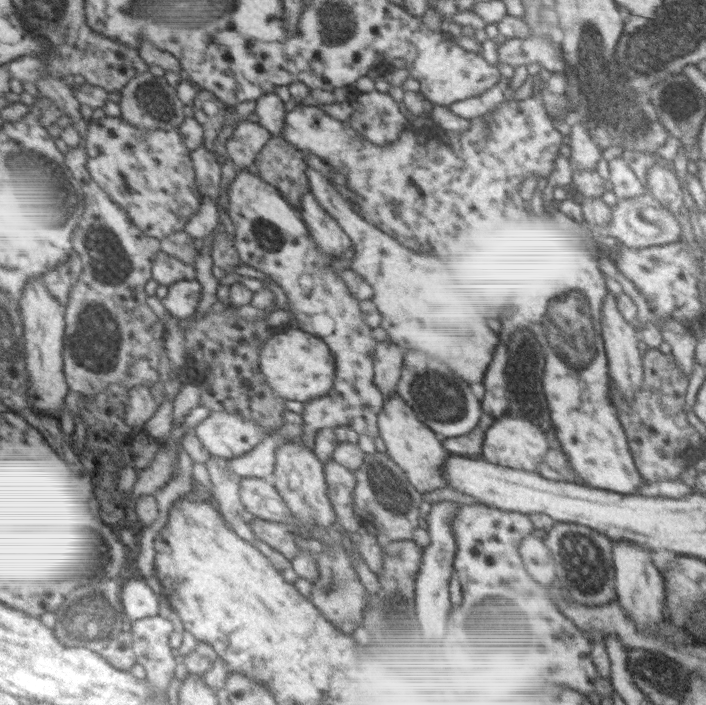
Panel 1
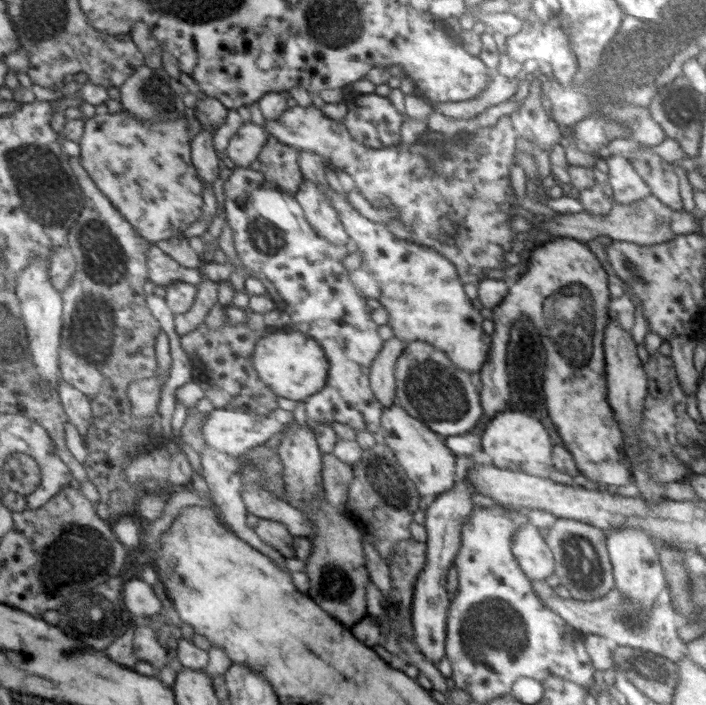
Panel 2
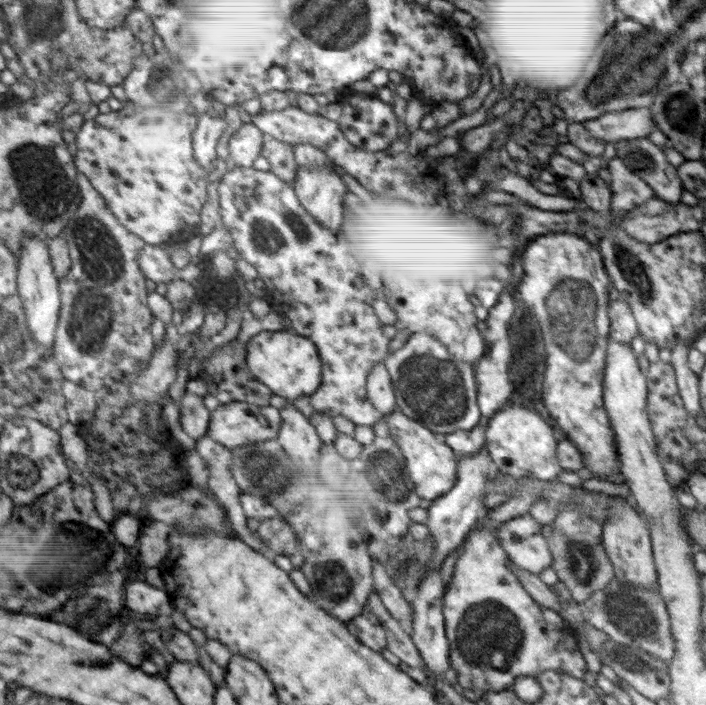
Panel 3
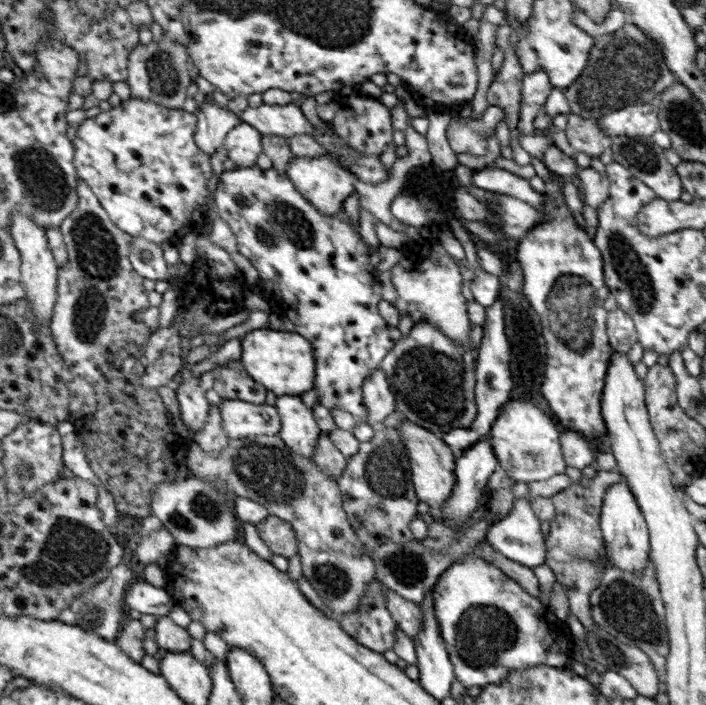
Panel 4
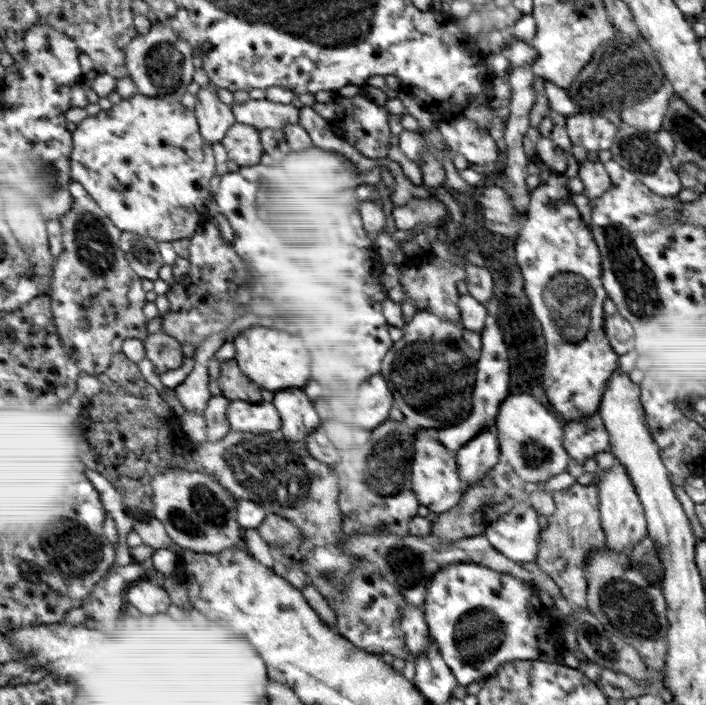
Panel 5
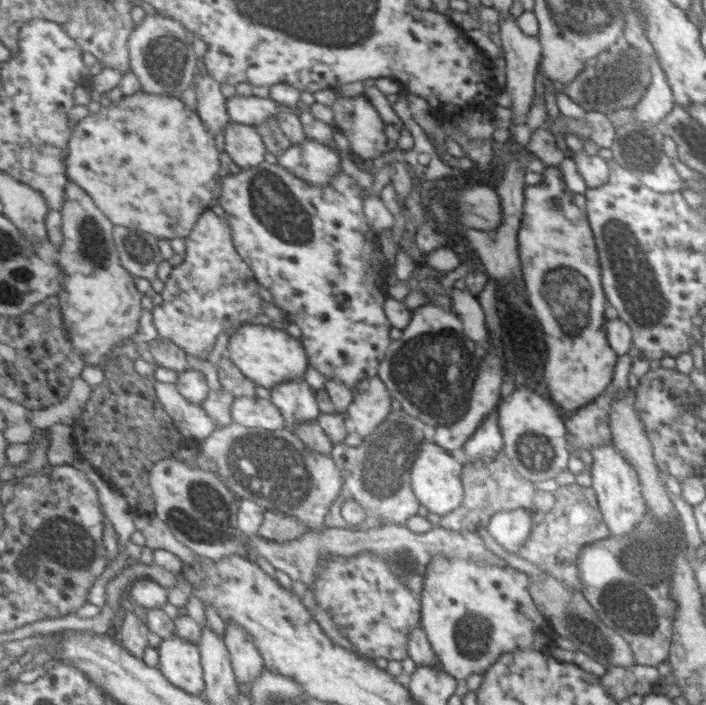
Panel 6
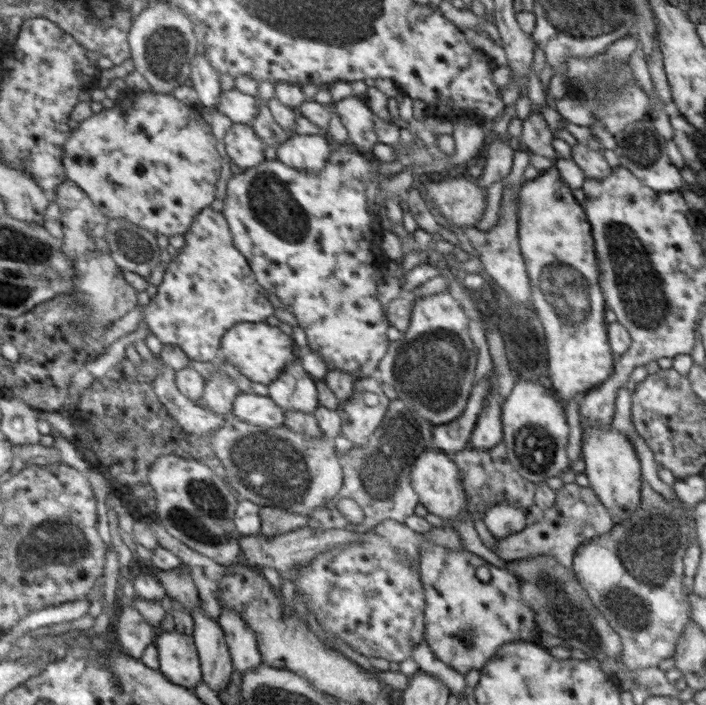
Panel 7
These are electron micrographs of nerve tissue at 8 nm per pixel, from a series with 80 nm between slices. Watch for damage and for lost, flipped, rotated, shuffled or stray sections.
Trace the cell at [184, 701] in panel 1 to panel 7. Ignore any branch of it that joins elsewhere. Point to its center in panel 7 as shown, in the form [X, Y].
[179, 659]

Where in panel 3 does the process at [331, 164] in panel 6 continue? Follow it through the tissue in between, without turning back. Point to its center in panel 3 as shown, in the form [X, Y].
[323, 193]

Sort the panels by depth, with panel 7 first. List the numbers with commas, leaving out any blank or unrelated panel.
7, 6, 5, 4, 3, 2, 1

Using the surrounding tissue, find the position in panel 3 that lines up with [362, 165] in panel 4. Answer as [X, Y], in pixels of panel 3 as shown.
[362, 165]

